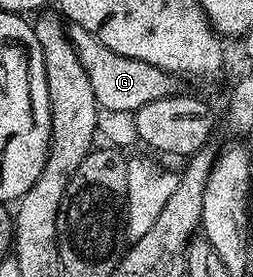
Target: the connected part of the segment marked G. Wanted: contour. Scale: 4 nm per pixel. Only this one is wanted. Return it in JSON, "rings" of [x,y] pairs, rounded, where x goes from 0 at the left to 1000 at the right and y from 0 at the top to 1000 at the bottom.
{"rings":[[[285,90],[269,105],[269,137],[308,184],[324,242],[340,242],[340,271],[356,271],[356,314],[372,314],[379,372],[399,394],[534,412],[545,386],[700,332],[700,282],[684,267],[640,260],[609,227],[561,227],[561,213],[514,213],[498,199],[466,199],[466,184],[435,184],[435,170],[356,126],[356,112],[320,90]]]}

